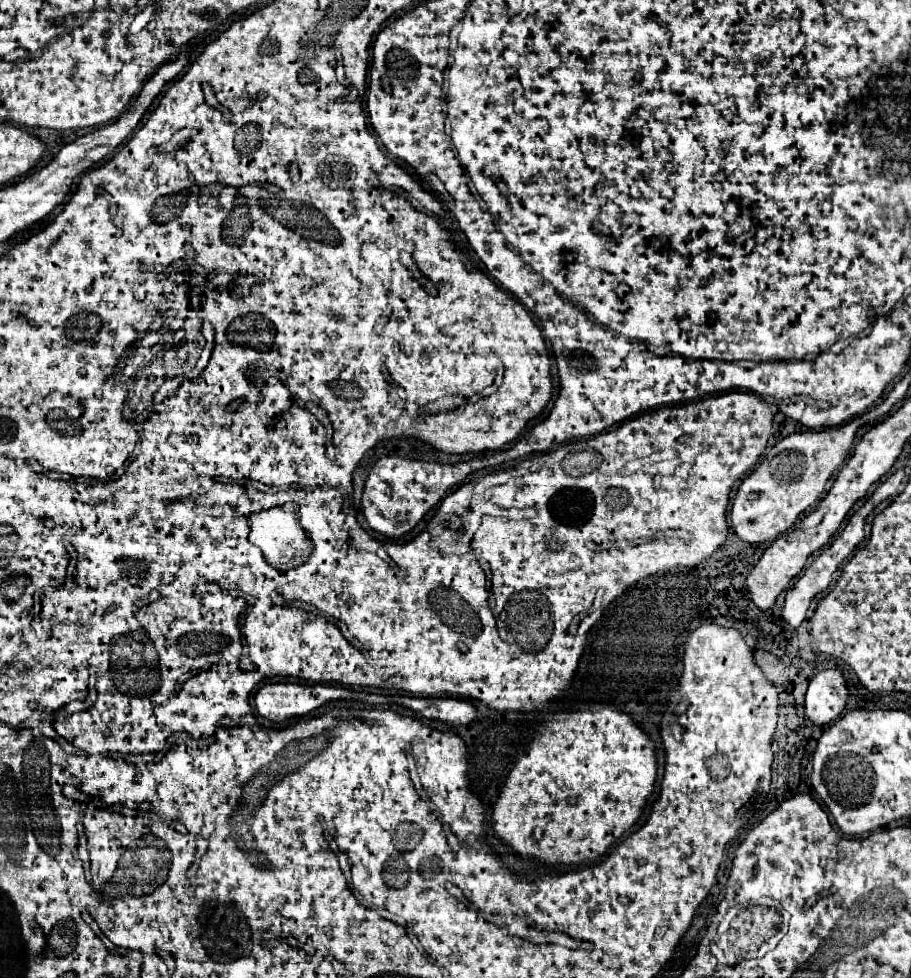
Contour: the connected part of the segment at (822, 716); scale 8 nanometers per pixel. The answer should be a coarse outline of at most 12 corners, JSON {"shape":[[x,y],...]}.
{"shape":[[839,670],[813,676],[805,694],[805,716],[827,726],[847,704]]}

